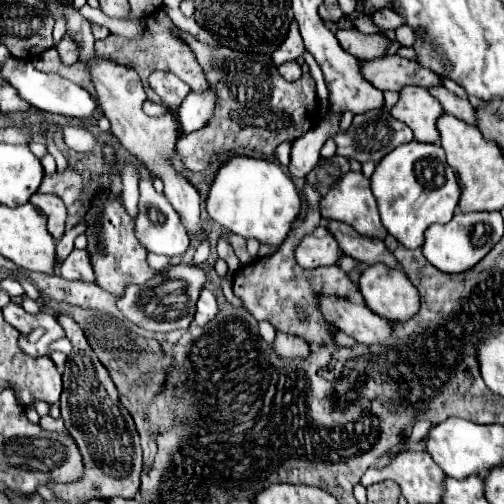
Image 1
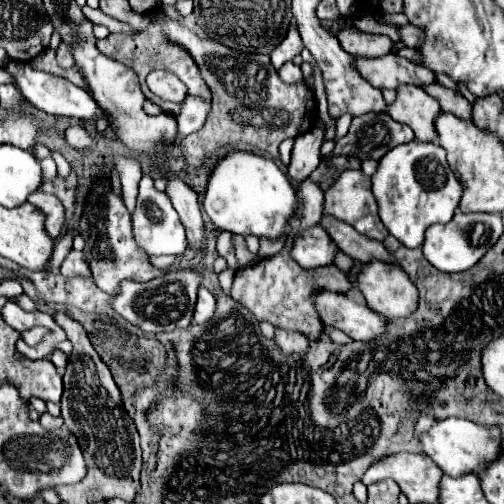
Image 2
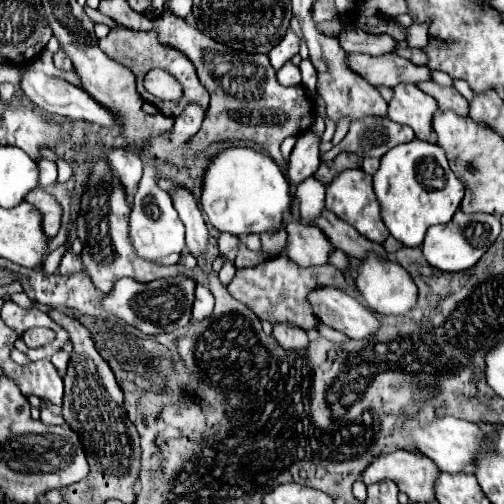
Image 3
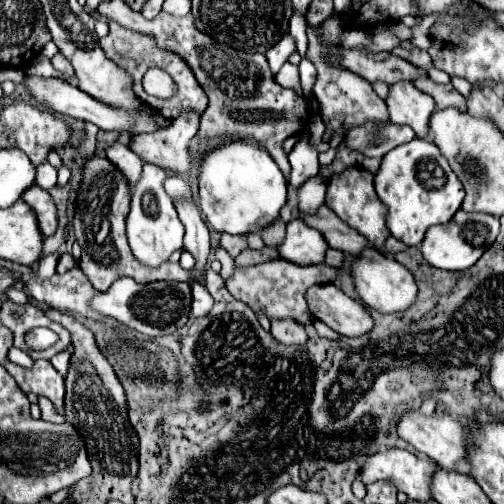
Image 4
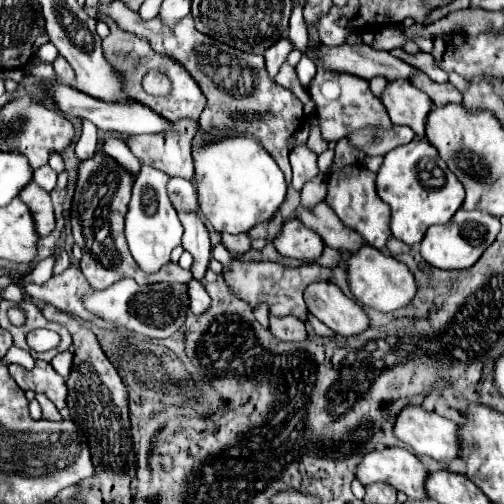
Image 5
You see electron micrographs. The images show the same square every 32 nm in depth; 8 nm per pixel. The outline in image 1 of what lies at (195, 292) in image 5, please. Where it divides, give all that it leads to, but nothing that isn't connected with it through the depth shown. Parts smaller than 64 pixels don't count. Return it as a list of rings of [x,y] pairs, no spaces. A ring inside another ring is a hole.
[[[202,288],[200,292],[200,298],[198,298],[198,304],[196,304],[196,316],[194,316],[194,322],[198,326],[204,326],[206,322],[210,322],[218,312],[218,304],[216,304],[216,298],[214,294],[208,290],[208,288]]]

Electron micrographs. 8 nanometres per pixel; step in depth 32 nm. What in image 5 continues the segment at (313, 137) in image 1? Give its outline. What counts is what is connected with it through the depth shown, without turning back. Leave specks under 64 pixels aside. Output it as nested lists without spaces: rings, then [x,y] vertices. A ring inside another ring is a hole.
[[[298,146],[296,150],[290,152],[290,164],[292,164],[292,172],[294,172],[294,178],[292,178],[292,186],[300,192],[302,186],[316,178],[318,174],[318,166],[316,166],[316,154],[306,148],[306,146]]]

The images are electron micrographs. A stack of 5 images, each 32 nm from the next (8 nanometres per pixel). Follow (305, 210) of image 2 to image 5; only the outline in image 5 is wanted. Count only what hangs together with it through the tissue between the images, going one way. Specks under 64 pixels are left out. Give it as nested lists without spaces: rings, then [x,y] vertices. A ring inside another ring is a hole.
[[[316,176],[314,180],[310,180],[310,182],[304,184],[304,188],[302,188],[302,204],[304,204],[306,208],[318,204],[320,200],[324,200],[324,196],[326,196],[326,180],[320,178],[320,176]]]

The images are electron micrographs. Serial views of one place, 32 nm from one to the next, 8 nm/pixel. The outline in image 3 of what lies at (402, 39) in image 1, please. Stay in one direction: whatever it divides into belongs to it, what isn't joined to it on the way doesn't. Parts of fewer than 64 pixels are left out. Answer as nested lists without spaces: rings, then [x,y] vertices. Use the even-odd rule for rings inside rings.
[[[426,21],[422,24],[413,24],[407,28],[406,42],[412,48],[423,49],[428,44],[428,28],[430,21]]]

